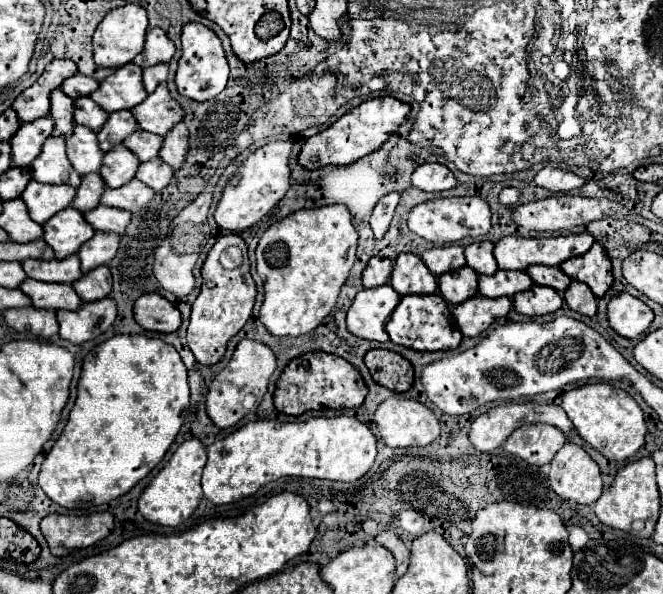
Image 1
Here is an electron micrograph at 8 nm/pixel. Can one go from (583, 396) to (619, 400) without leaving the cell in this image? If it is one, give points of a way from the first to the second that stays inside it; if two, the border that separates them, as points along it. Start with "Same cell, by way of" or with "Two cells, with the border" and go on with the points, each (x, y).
Same cell, by way of (614, 400)

